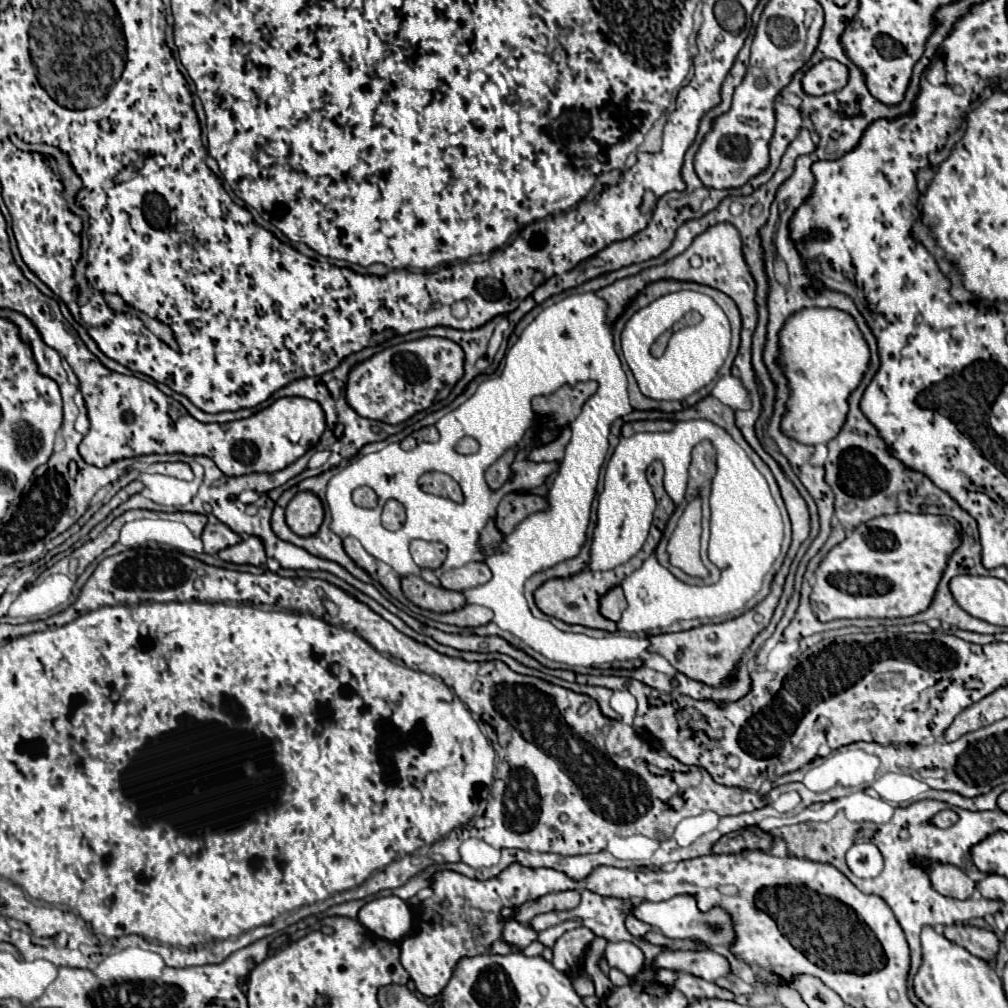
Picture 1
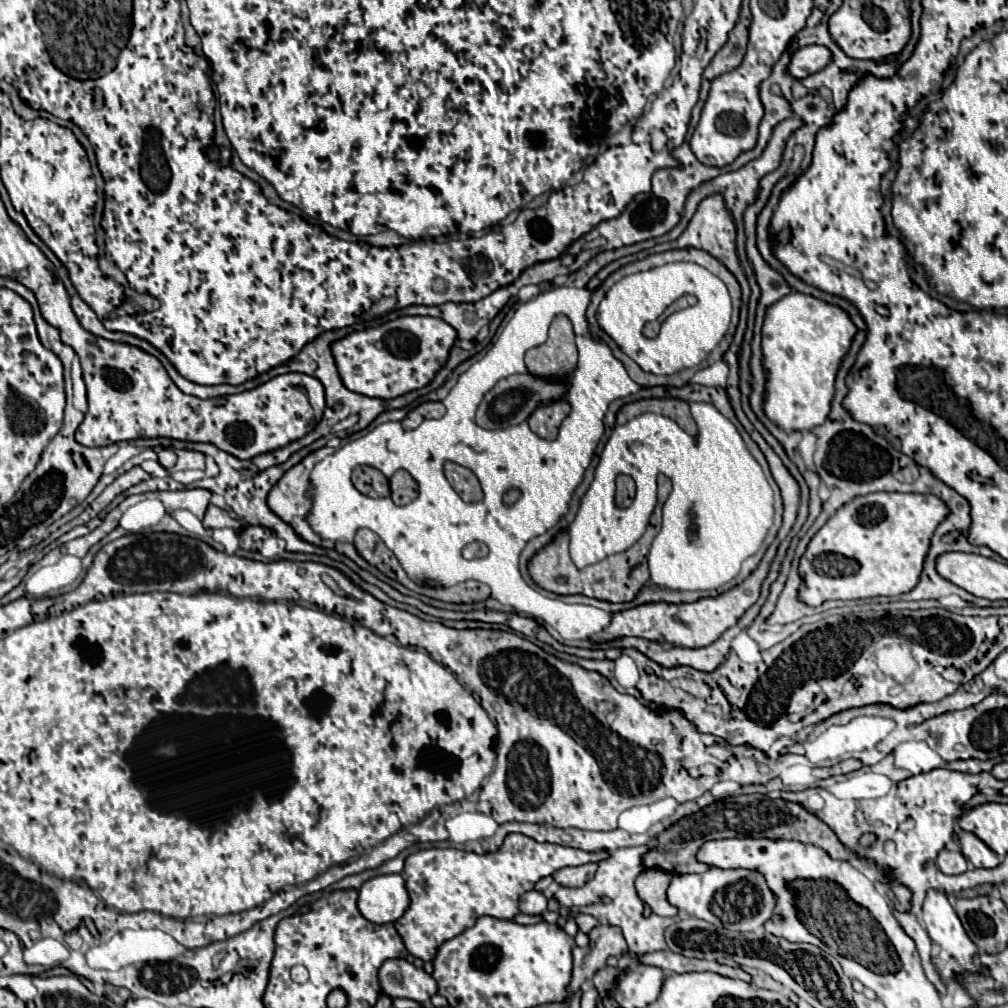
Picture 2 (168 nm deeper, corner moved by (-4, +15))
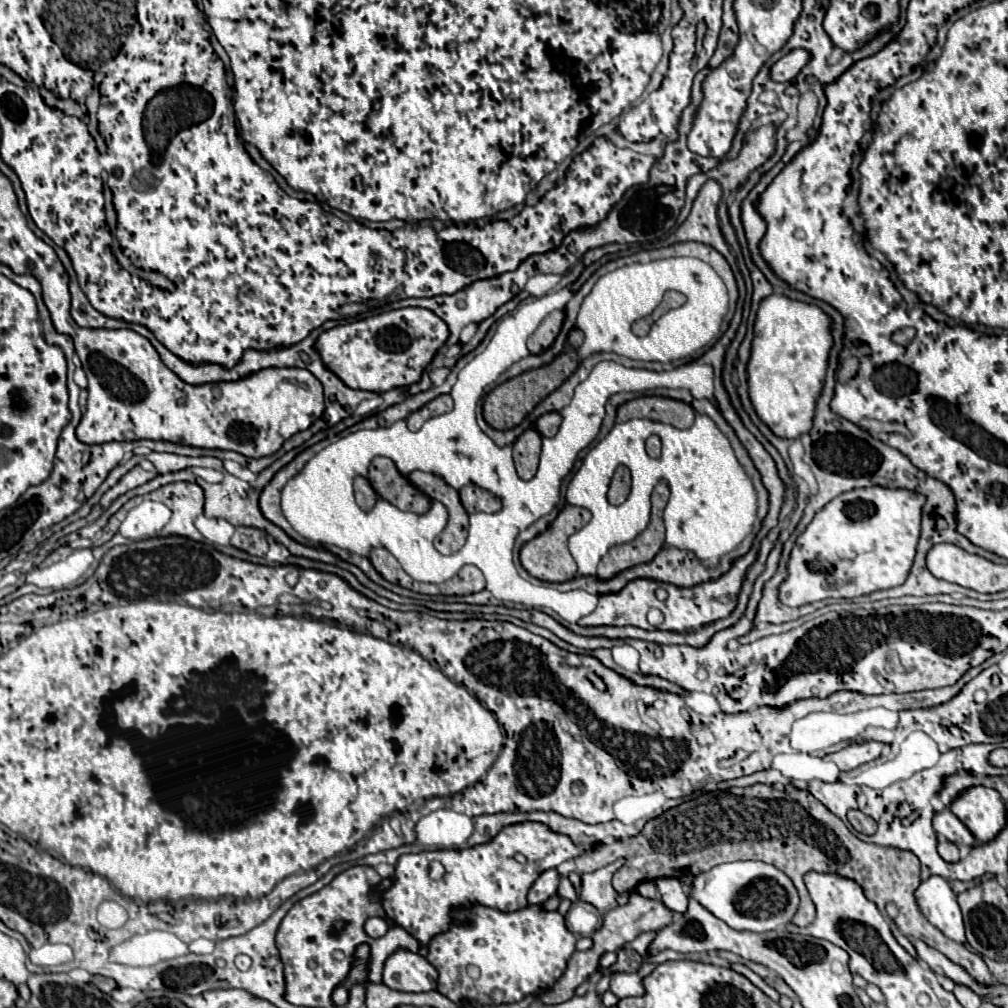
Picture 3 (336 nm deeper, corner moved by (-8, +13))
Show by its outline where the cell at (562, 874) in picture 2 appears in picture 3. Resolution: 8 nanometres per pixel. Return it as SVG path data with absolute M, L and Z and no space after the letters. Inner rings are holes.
M757 783L745 789L731 787L727 791L707 793L651 819L637 837L615 841L613 845L603 845L593 853L577 857L575 867L579 875L593 873L619 857L627 857L629 861L613 875L613 887L617 893L629 893L641 881L655 881L659 877L689 877L711 871L715 865L741 859L769 863L781 869L799 891L799 911L791 921L797 927L807 927L813 921L815 913L813 903L803 889L803 875L807 871L839 873L857 881L863 887L867 899L871 899L883 913L887 903L895 903L895 907L899 909L895 923L907 937L921 939L929 947L941 951L945 957L961 963L975 979L981 979L983 983L995 983L987 965L977 953L941 935L941 931L937 931L937 927L933 927L917 907L915 889L921 885L919 859L915 855L909 855L909 851L877 847L873 843L857 839L843 825L843 821L837 819L817 799L813 799L809 791L775 791L769 785Z

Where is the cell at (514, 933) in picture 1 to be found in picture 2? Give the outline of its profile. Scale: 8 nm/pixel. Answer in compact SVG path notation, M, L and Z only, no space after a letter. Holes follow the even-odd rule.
M527 891L519 899L519 909L521 913L531 913L531 915L541 915L547 909L547 897L541 891Z

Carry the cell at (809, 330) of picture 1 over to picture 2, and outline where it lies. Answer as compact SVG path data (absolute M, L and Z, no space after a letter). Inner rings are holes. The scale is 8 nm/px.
M789 293L765 311L761 329L765 369L763 411L779 429L809 431L825 421L835 395L835 375L855 331L843 309L803 293Z

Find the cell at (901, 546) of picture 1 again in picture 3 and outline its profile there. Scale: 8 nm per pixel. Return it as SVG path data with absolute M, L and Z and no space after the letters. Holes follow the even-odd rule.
M865 487L827 503L791 551L789 577L779 593L781 601L801 607L827 597L855 599L903 585L913 567L925 501L927 497L915 491Z

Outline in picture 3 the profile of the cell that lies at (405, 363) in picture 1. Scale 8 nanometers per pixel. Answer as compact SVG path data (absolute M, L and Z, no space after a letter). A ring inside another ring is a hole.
M407 307L387 311L363 321L337 325L317 339L317 351L323 363L351 389L363 389L371 393L385 393L397 387L409 387L417 383L437 351L449 339L445 321L433 315L429 309Z

